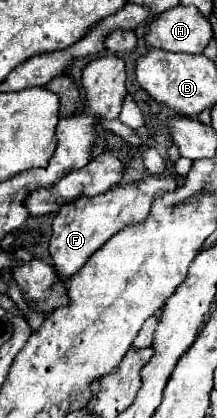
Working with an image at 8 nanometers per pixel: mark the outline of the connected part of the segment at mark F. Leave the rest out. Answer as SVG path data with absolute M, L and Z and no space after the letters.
M148 176L138 184L112 188L104 194L94 198L82 196L72 202L66 202L52 224L52 238L50 238L50 256L54 260L54 268L58 272L58 280L68 282L84 264L86 260L102 248L116 232L124 230L126 226L142 222L152 206L152 198L156 194L164 194L176 188L176 180L172 176Z

